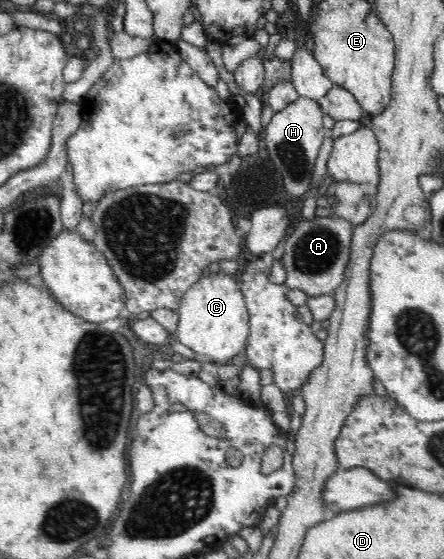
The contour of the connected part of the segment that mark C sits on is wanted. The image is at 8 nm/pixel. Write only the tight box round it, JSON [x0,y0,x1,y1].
[177,270,249,364]

